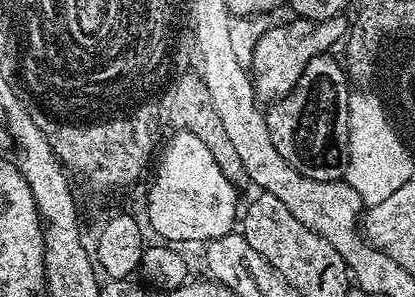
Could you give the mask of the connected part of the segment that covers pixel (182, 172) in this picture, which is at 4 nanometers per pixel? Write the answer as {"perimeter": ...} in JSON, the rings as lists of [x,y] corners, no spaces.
{"perimeter":[[[196,134],[178,136],[164,157],[162,180],[154,184],[154,200],[150,200],[148,211],[150,227],[166,242],[215,240],[235,231],[240,216],[238,192],[236,185],[224,178],[220,166],[216,166],[216,158],[212,158],[208,146]]]}

